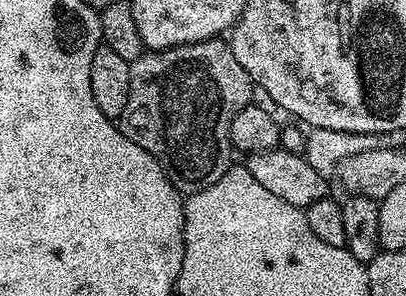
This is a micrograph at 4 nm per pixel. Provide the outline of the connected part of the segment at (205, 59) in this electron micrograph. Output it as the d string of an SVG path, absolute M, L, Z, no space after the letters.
M223 40L145 52L131 63L129 104L121 119L123 135L163 165L180 194L190 196L217 184L232 165L229 128L233 116L252 101L251 77Z

